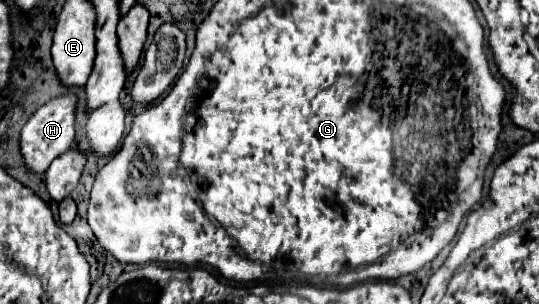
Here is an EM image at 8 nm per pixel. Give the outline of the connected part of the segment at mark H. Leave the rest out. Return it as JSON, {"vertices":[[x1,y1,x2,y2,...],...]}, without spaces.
{"vertices":[[73,92,53,98,51,102,47,102,45,106,41,106,23,126,21,130,21,156,25,166,29,168,29,172,35,174,45,174,49,164,59,158,63,152,69,150,73,138,75,138,75,104,77,104,77,96]]}

